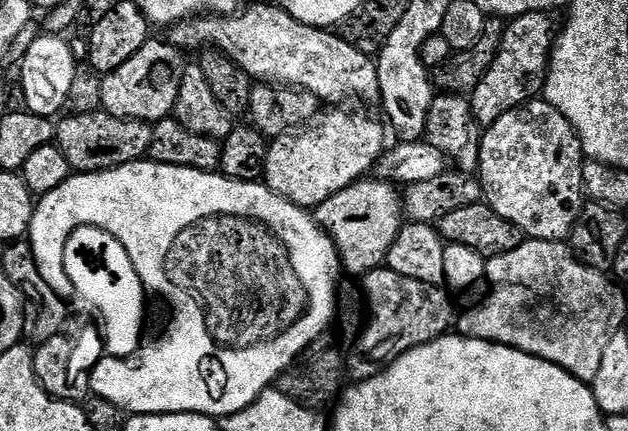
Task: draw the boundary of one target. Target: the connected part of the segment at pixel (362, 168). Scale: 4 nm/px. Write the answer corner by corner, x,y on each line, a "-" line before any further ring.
329,109
304,129
270,142
263,180
266,187
300,207
315,209
327,197
339,193
339,189
347,189
376,168
387,147
386,124
380,118
337,110
341,109

